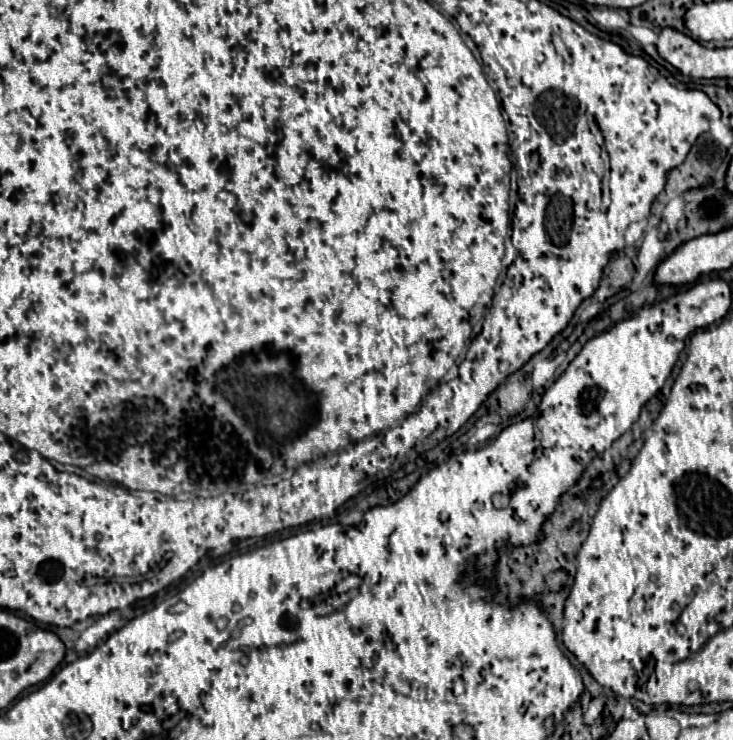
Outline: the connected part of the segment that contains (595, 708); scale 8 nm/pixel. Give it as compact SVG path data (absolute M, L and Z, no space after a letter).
M593 698L591 700L591 706L589 706L589 710L585 712L585 724L593 724L599 716L601 716L601 712L603 712L603 706L605 706L605 702L603 702L603 698Z

